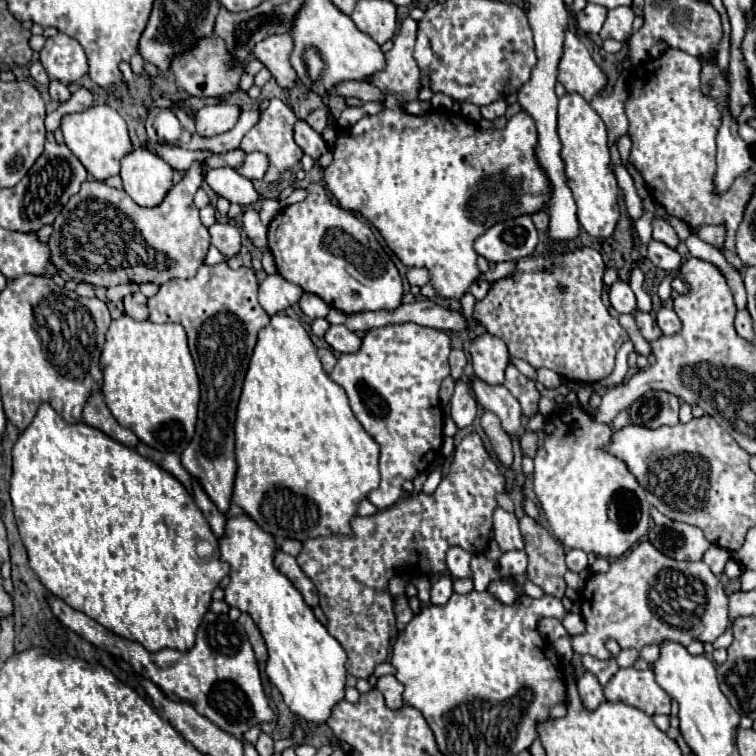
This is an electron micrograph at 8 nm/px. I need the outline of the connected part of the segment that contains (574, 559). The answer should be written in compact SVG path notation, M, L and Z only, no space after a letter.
M571 549L571 551L567 551L565 561L567 561L567 569L569 569L569 571L581 573L583 569L587 569L587 553L585 553L585 551Z

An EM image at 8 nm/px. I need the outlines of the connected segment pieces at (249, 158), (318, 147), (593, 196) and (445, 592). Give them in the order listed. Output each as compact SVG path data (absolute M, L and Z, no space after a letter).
M249 153L249 155L245 155L245 161L235 169L247 179L261 179L265 175L267 167L269 167L269 161L263 153Z
M299 119L293 125L293 137L295 137L295 143L303 149L303 153L313 157L315 161L327 151L327 143L323 141L323 137L317 131L313 131L303 119Z
M565 93L559 99L557 135L561 139L561 159L565 165L565 181L577 203L577 219L581 227L597 237L613 235L619 221L619 187L615 175L609 171L609 147L603 119L577 93Z
M441 575L431 587L431 603L445 605L453 595L453 579L449 575Z

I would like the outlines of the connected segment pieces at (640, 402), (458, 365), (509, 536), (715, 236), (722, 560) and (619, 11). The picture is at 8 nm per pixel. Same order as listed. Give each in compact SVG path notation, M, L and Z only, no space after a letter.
M647 391L629 407L631 423L657 429L679 423L679 399L667 391Z
M452 349L451 350L451 377L455 381L459 381L463 377L463 369L467 365L469 355L465 355L462 349Z
M497 507L493 513L493 531L495 531L495 541L503 551L523 549L523 537L519 533L519 523L515 513Z
M705 225L705 227L691 229L691 233L693 233L695 237L699 237L701 241L705 241L705 243L709 243L709 245L713 245L715 249L721 251L723 241L725 241L725 227L721 227L721 225L717 225L717 227Z
M711 545L711 547L705 551L703 561L709 565L709 569L711 569L715 575L721 575L729 557L731 557L729 551L725 551L725 549L717 547L717 545Z
M615 7L609 9L607 19L603 23L603 29L599 33L601 39L615 39L615 41L627 41L631 35L631 23L633 23L635 15L631 7Z

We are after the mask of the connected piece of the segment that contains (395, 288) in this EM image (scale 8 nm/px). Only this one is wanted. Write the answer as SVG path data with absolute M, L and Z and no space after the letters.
M311 183L307 187L307 197L301 203L293 203L285 207L269 225L269 249L275 257L279 275L295 285L299 285L305 293L319 295L329 307L339 309L343 313L359 313L359 311L393 311L401 305L403 299L403 281L401 275L385 253L385 249L377 243L373 231L357 219L353 213L341 209L331 201L325 193L323 185Z

